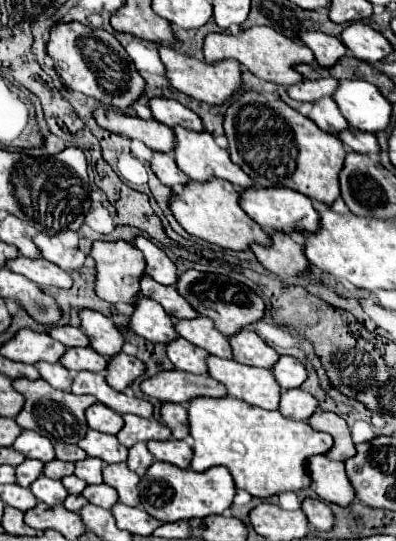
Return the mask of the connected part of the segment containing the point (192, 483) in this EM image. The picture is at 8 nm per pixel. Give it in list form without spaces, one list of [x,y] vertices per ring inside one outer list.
[[[154,461],[146,473],[140,477],[140,507],[156,517],[162,523],[192,519],[192,517],[206,517],[212,513],[222,513],[232,505],[236,485],[232,475],[224,467],[214,467],[204,473],[196,473],[192,469],[180,469],[172,463]]]

